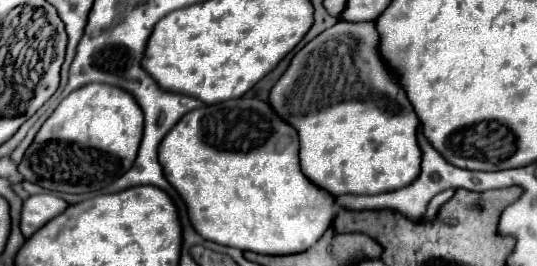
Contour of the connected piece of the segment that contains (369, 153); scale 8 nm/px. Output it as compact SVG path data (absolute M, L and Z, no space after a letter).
M338 21L336 25L332 25L330 29L326 29L324 33L320 33L316 39L312 39L308 45L304 45L294 55L294 59L292 59L290 67L286 69L286 73L272 87L272 91L270 91L270 105L274 107L274 111L280 117L286 117L286 121L290 121L290 125L294 125L298 129L302 173L306 173L306 177L310 177L310 181L316 181L318 187L326 189L328 193L332 193L336 197L340 197L342 193L370 193L370 195L374 195L374 193L386 193L390 189L398 189L402 185L410 185L414 179L418 179L420 163L422 163L422 153L420 153L416 131L418 131L420 119L418 119L412 103L408 101L406 91L400 85L400 77L396 73L392 73L390 65L384 61L384 57L380 53L380 33L378 33L374 21L358 21L358 23Z

